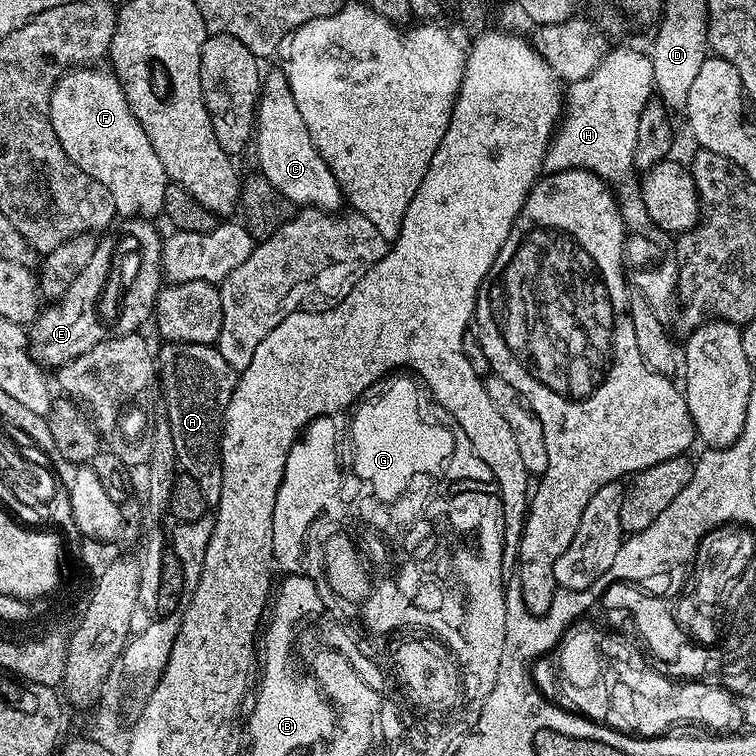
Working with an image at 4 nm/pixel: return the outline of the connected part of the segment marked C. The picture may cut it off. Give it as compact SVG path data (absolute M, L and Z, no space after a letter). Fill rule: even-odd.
M283 71L272 72L263 77L260 103L256 110L256 130L254 133L254 152L260 163L259 175L268 181L294 206L318 208L322 212L335 213L342 204L342 193L330 166L322 158L294 106L292 91L288 85L287 75Z

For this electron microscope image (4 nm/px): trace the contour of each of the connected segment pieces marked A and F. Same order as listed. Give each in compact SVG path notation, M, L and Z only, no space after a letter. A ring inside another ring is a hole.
M210 344L159 345L158 384L164 387L162 410L170 422L170 438L174 438L174 454L179 471L194 478L209 506L222 498L222 458L220 434L224 431L224 411L230 406L238 373Z
M100 66L69 68L52 91L50 122L62 150L66 150L66 158L83 172L91 172L99 184L106 186L110 198L114 198L117 217L156 218L163 213L166 186L170 183L168 175L162 170L162 162L158 162L146 130L142 130L138 118L134 118L134 110L130 110L130 102L126 102L126 94L111 71L103 72Z

